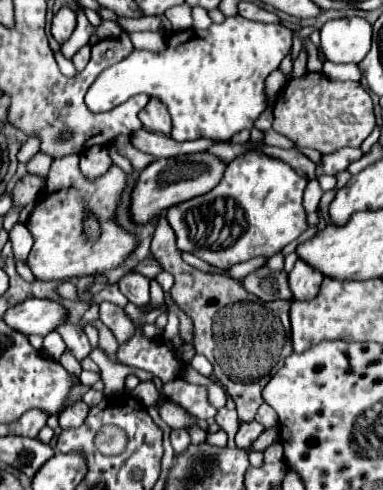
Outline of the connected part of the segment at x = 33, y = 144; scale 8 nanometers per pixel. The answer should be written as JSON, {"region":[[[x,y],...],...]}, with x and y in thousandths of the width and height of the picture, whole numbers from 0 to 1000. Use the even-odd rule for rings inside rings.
{"region":[[[84,273],[84,278],[73,278],[68,294],[52,302],[47,327],[52,327],[52,333],[68,335],[99,306],[104,306],[104,282],[94,273]]]}

